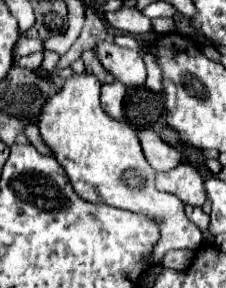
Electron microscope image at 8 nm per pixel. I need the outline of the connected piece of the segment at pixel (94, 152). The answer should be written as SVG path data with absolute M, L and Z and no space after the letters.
M80 74L68 78L62 90L52 96L40 114L40 134L52 148L52 156L66 170L74 192L88 202L102 202L116 208L124 208L136 214L148 214L148 218L162 220L158 244L142 260L144 268L156 268L168 250L198 248L202 240L200 228L184 214L180 198L160 192L154 186L154 170L146 162L138 136L126 122L112 120L100 106L100 80L96 76Z

